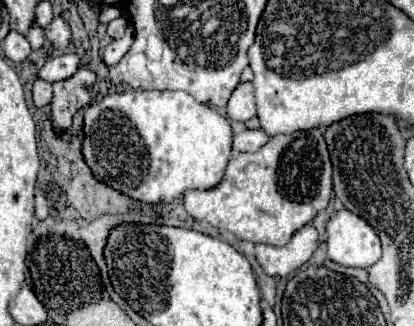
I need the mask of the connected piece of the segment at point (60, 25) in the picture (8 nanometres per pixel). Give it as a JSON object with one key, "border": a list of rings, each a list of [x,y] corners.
{"border":[[[57,16],[51,20],[51,24],[45,28],[45,38],[51,42],[53,48],[57,50],[65,50],[69,46],[71,40],[71,32],[69,32],[69,24]]]}

